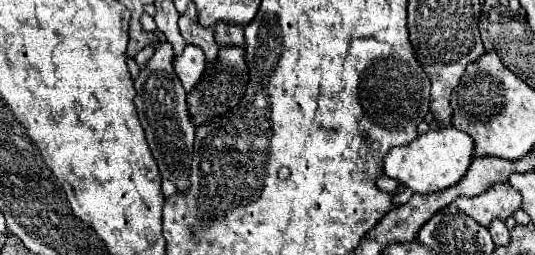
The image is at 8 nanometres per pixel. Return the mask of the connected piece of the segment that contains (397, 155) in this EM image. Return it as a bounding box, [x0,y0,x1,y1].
[383,125,473,193]

